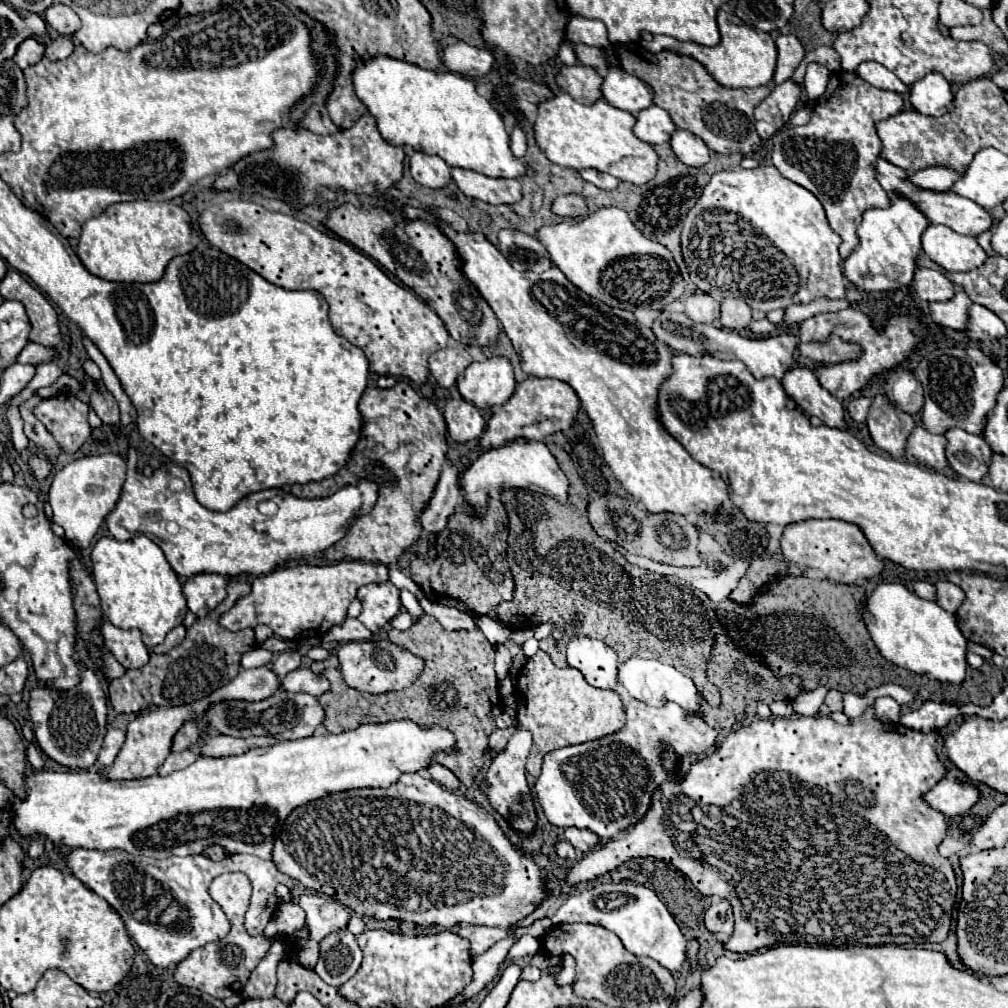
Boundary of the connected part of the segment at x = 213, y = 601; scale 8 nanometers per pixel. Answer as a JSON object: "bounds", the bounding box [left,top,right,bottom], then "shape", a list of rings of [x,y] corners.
{"bounds":[184,574,226,618],"shape":[[[196,574],[186,580],[184,598],[190,612],[202,618],[226,598],[226,578],[220,574]]]}

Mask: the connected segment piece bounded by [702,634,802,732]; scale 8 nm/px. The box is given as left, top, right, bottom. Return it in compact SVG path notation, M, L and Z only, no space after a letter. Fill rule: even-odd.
M722 634L708 660L706 676L712 684L718 686L722 702L718 708L710 708L710 704L704 702L702 706L706 708L706 712L702 712L702 720L720 732L730 732L732 726L752 720L756 716L758 702L766 702L766 704L772 704L776 700L790 702L794 696L802 694L802 688L798 686L800 680L796 676L790 678L790 684L780 684L780 680L758 660L758 656L746 654L746 650L738 650L736 644L728 636L722 636Z

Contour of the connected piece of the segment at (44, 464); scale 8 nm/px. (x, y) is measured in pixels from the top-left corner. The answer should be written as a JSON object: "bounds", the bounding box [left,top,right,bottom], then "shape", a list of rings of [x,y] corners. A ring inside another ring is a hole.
{"bounds":[28,454,54,480],"shape":[[[32,454],[30,460],[28,460],[28,464],[30,464],[32,476],[36,480],[44,480],[52,472],[52,468],[54,468],[54,464],[46,456],[40,456],[40,454]]]}

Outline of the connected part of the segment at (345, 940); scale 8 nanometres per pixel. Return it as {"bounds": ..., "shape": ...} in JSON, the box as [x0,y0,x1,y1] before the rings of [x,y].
{"bounds":[314,928,362,986],"shape":[[[344,928],[320,942],[320,960],[314,970],[326,984],[342,986],[358,972],[360,962],[362,950],[356,944],[356,936]]]}

